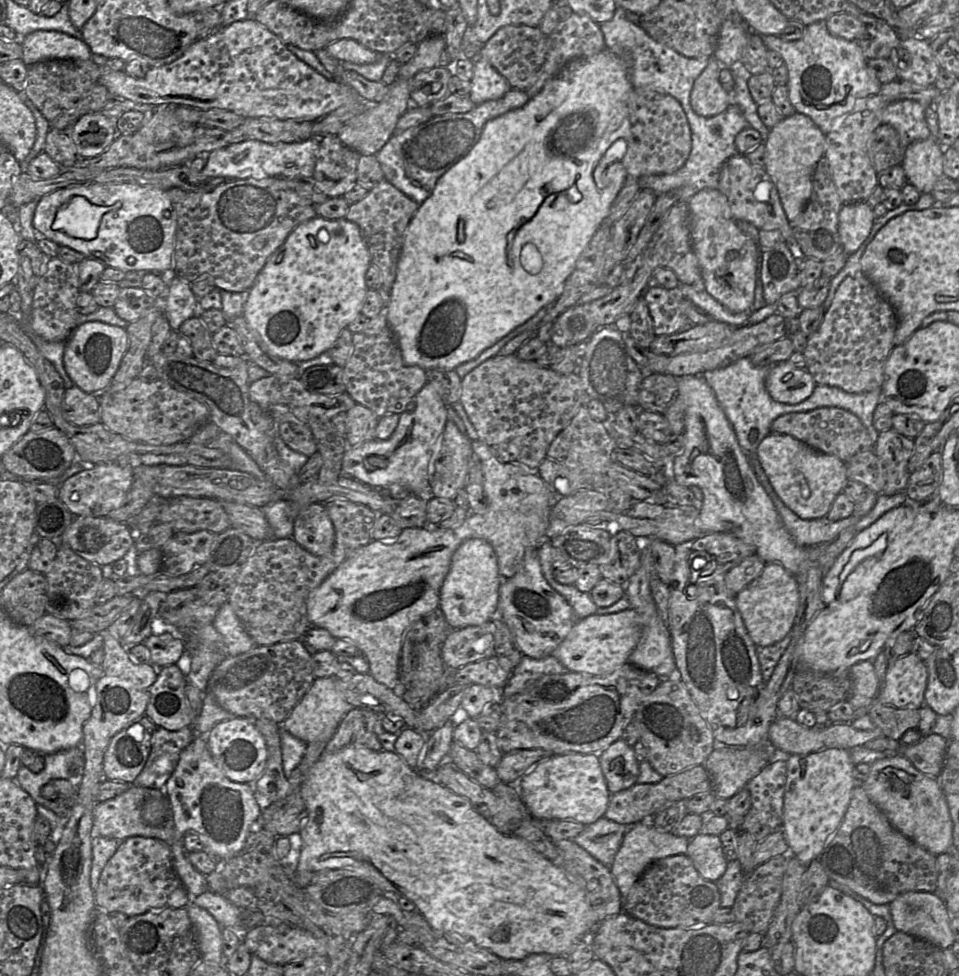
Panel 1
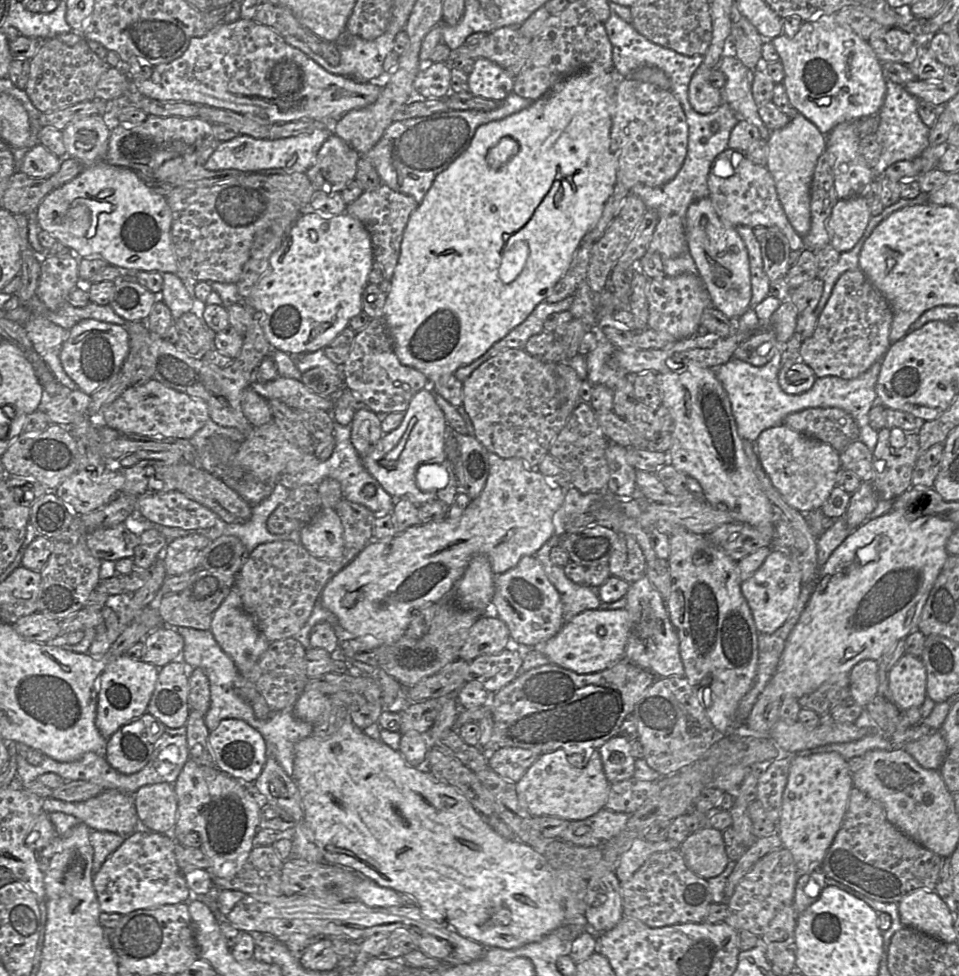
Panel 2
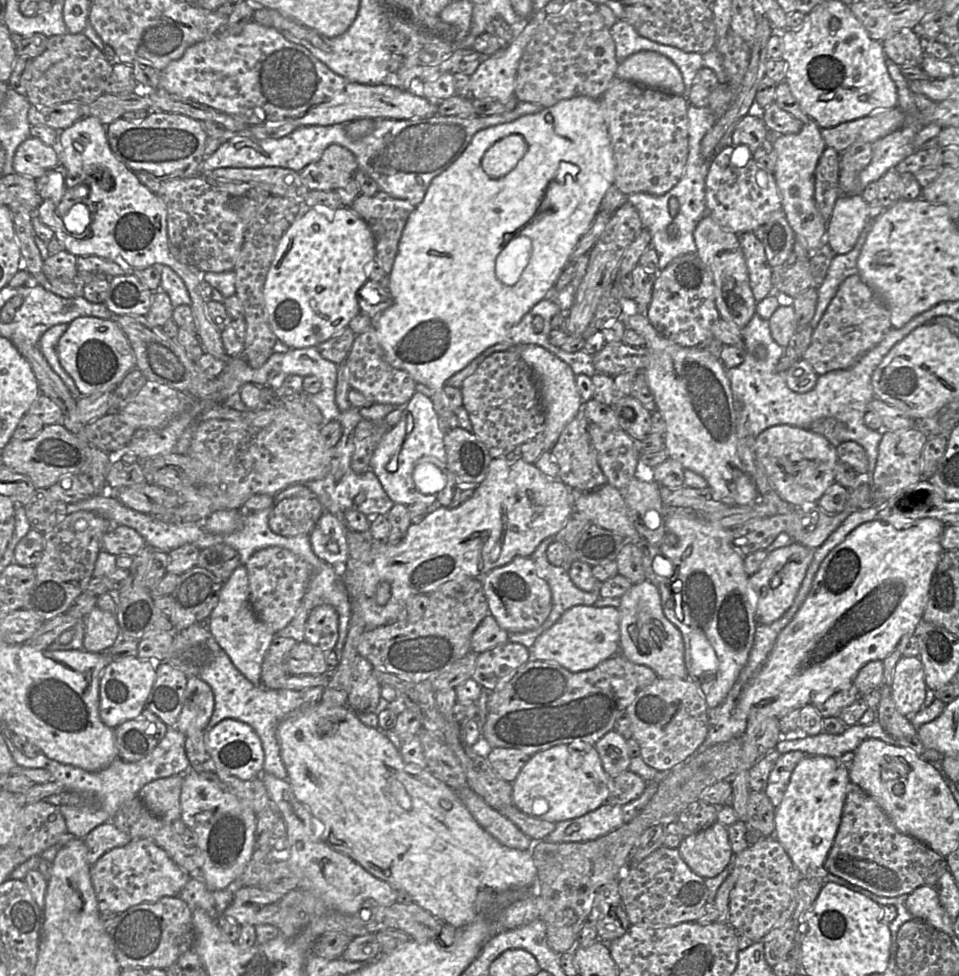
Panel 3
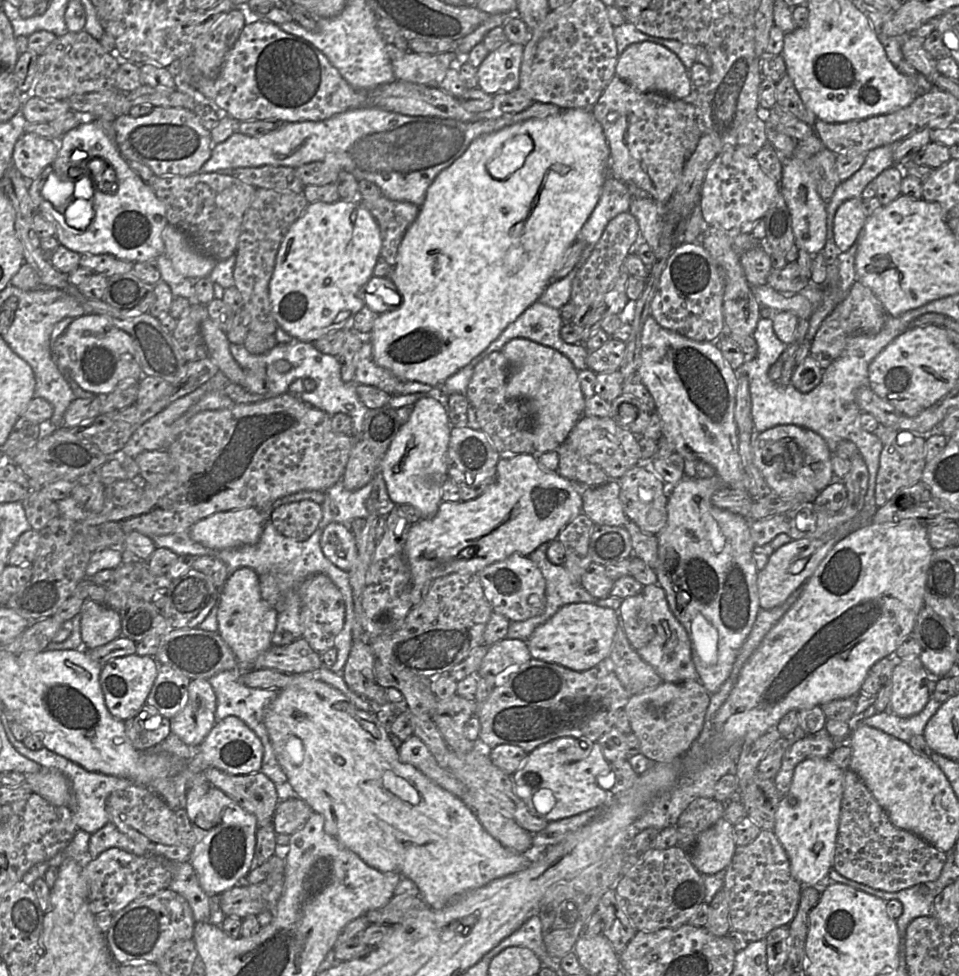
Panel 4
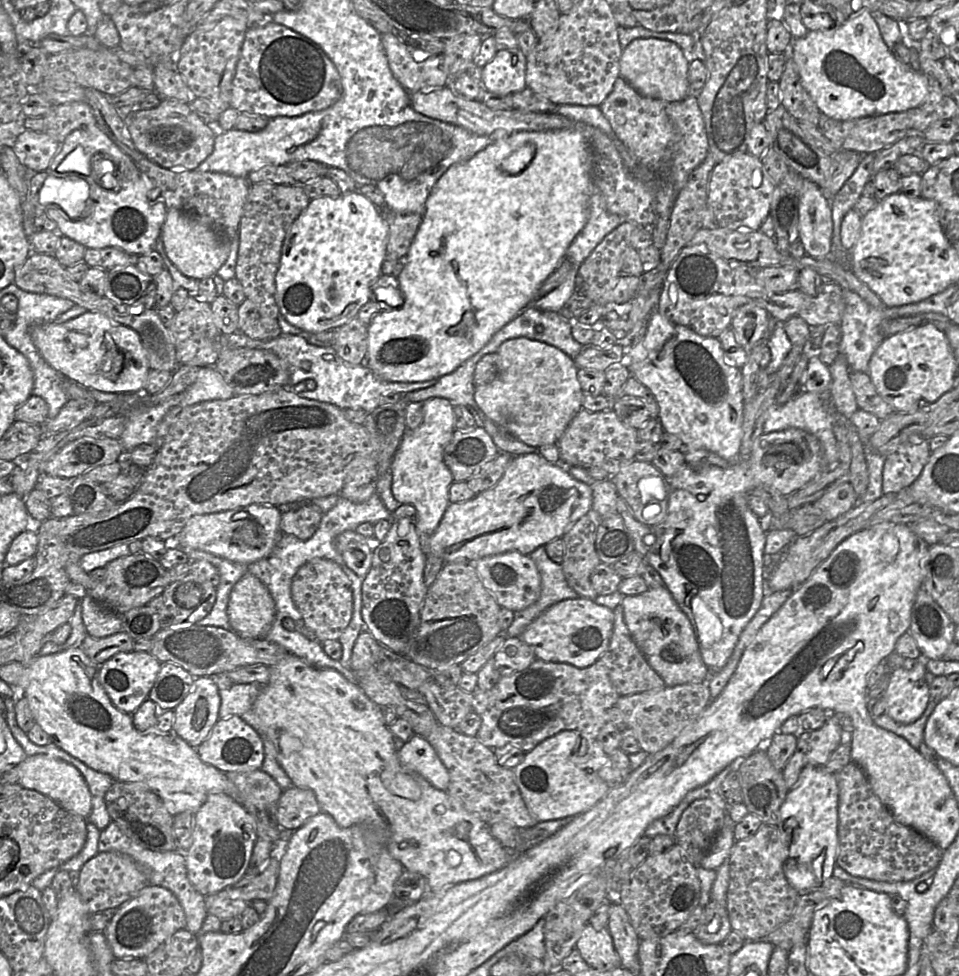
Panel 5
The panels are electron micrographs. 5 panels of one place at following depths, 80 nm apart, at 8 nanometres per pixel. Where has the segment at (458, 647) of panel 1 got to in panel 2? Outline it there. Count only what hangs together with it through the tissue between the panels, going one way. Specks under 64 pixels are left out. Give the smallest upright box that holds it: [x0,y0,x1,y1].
[459,617,510,661]

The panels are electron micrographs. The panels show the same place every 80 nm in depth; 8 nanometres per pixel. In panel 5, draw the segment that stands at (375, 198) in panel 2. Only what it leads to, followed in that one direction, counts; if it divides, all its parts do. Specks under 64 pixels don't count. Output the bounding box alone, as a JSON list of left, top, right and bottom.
[382,209,423,259]

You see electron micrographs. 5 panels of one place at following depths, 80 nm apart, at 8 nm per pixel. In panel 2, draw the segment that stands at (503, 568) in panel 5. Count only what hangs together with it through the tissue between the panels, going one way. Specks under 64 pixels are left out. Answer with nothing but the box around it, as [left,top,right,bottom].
[493,556,565,647]

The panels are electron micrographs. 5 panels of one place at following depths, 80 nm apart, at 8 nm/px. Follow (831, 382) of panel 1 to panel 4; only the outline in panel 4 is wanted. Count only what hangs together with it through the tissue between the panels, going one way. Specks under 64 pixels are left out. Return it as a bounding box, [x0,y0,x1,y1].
[810,280,886,370]

